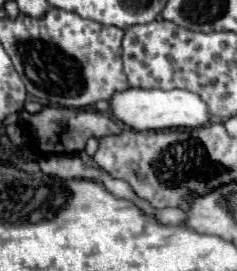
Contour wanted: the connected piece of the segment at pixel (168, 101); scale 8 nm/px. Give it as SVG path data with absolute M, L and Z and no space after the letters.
M128 88L126 92L116 92L110 98L112 112L118 120L134 130L162 130L162 128L198 128L210 122L210 112L206 102L190 90L144 90Z

